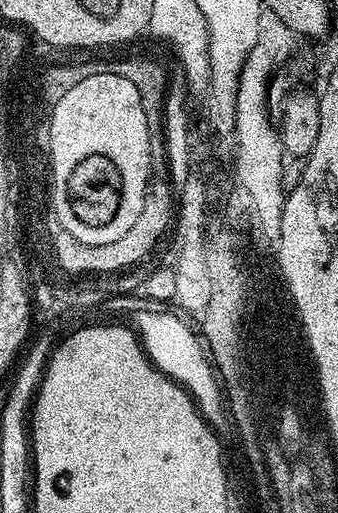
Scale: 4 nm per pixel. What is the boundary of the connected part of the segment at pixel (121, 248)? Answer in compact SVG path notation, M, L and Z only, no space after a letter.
M139 64L135 69L130 69L127 75L130 76L128 82L132 82L132 86L136 86L136 90L140 94L140 102L144 106L144 118L148 118L148 134L153 147L158 178L154 178L154 188L148 188L148 196L144 198L144 213L136 218L134 225L128 229L128 234L116 238L116 242L104 242L104 246L88 246L84 242L72 238L72 234L67 232L58 235L58 253L62 262L66 264L67 268L81 269L85 274L91 274L95 268L121 267L122 264L126 265L126 263L138 259L143 252L146 252L146 249L150 248L150 244L153 244L169 215L170 181L162 178L162 148L166 144L162 118L166 111L168 88L162 85L162 72L159 72L158 68L151 64Z

